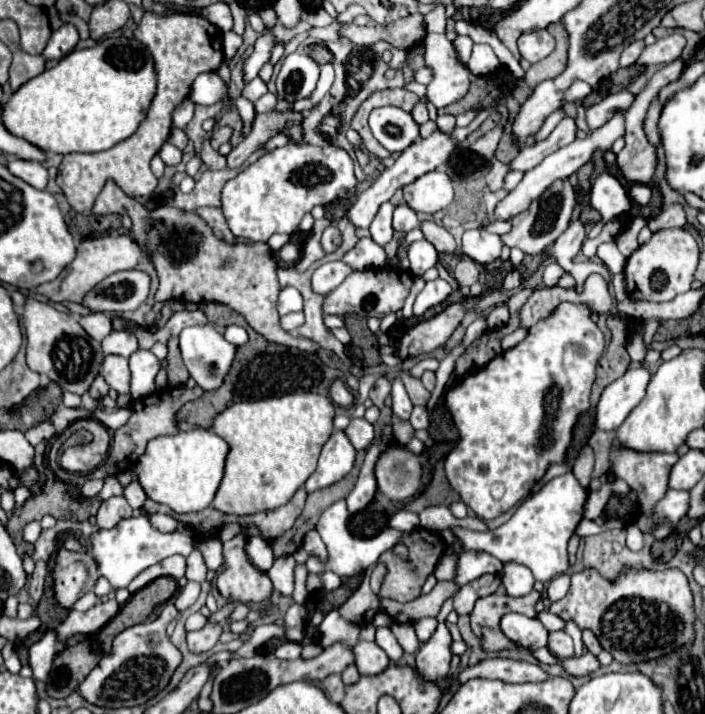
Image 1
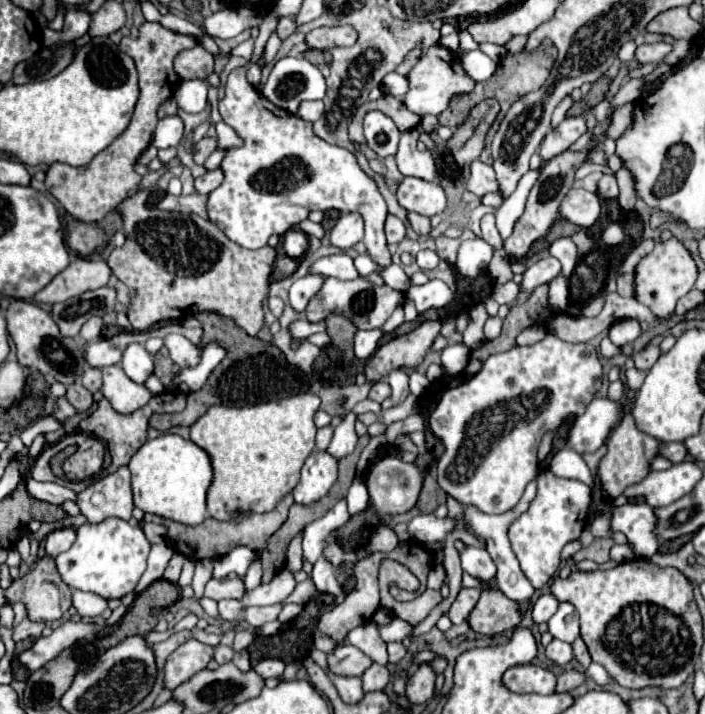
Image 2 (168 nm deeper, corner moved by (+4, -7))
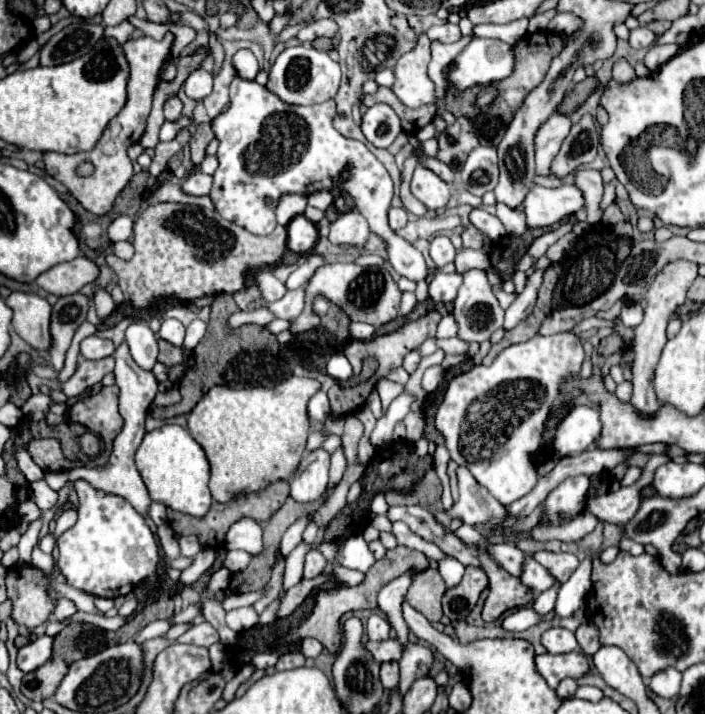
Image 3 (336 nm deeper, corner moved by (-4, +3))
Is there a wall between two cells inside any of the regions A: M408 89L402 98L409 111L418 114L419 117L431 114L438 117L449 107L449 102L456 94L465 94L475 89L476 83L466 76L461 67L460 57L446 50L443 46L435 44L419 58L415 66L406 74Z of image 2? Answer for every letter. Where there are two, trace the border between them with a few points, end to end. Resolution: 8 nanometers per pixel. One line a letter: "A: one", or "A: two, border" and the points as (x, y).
A: one

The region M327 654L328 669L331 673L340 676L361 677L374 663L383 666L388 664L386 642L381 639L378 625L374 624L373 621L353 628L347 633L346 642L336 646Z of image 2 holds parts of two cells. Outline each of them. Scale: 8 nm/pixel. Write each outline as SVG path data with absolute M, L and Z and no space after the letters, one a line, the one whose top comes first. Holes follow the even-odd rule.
M373 621L362 626L357 626L347 633L346 642L351 643L361 652L367 654L374 663L386 666L388 664L388 653L386 642L381 639L378 625Z
M348 642L327 654L328 669L335 675L361 677L374 664L371 657Z

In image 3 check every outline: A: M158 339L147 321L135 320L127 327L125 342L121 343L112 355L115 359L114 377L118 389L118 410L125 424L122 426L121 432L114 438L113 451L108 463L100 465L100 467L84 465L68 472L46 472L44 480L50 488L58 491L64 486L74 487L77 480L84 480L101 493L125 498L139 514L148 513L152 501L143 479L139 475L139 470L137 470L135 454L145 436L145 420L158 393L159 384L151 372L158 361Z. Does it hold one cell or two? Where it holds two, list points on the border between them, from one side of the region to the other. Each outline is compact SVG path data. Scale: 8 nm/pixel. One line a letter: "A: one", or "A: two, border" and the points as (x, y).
A: two, border (124, 342), (127, 344), (132, 359), (141, 368), (151, 370)

